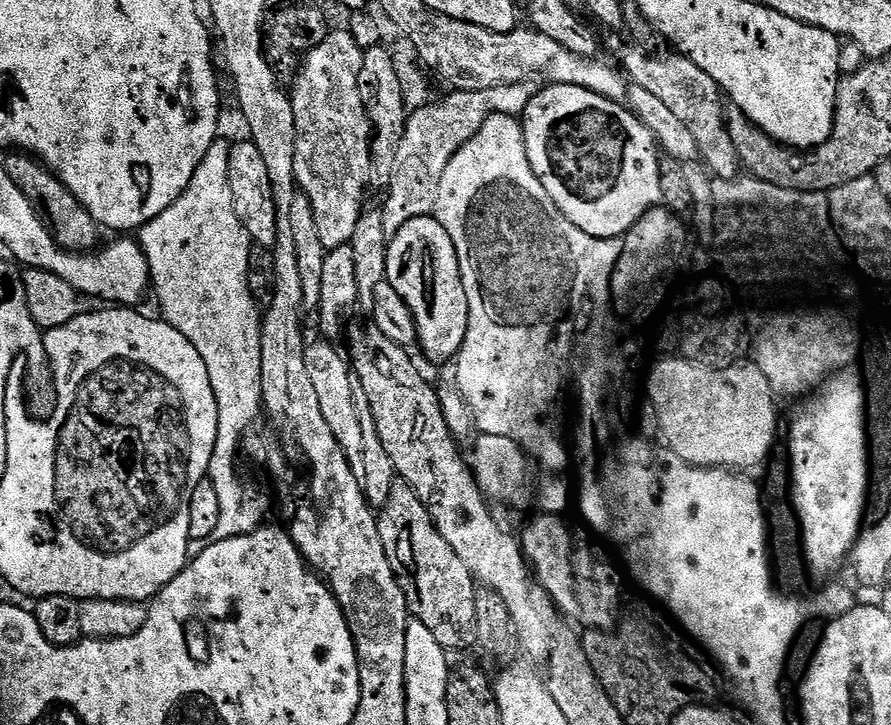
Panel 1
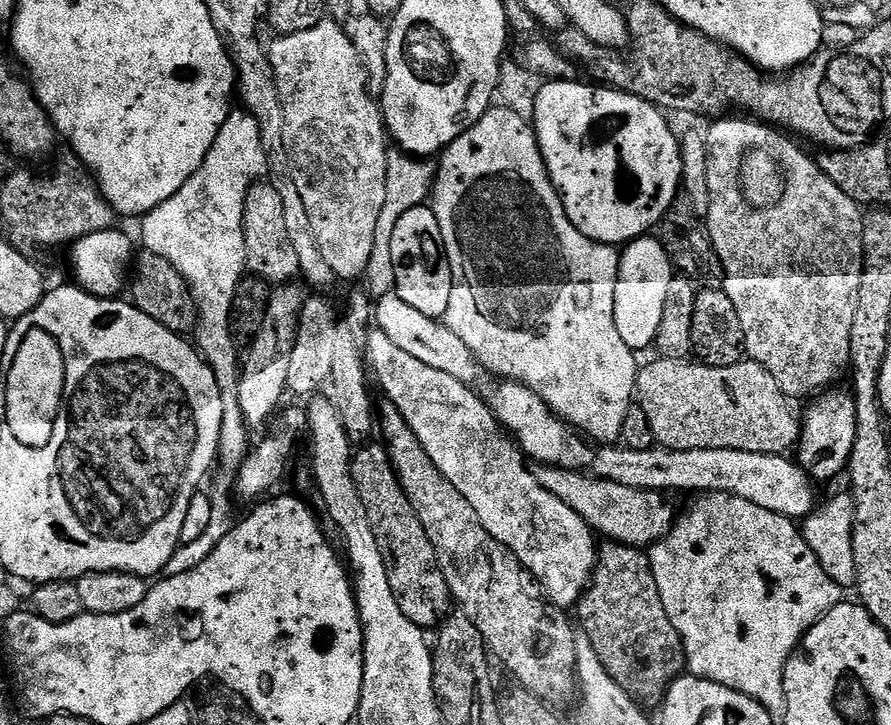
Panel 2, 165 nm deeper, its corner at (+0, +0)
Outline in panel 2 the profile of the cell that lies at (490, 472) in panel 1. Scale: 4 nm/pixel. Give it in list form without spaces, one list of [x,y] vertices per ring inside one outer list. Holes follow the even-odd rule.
[[[540,466],[535,469],[538,482],[559,498],[566,502],[578,518],[582,518],[591,526],[593,533],[599,534],[605,541],[616,541],[620,544],[628,544],[630,547],[647,550],[659,540],[663,540],[668,531],[671,530],[678,512],[672,509],[672,504],[663,492],[641,492],[634,486],[622,486],[613,480],[601,480],[600,477],[589,474],[587,471],[575,472],[573,468],[562,468],[559,466]]]

